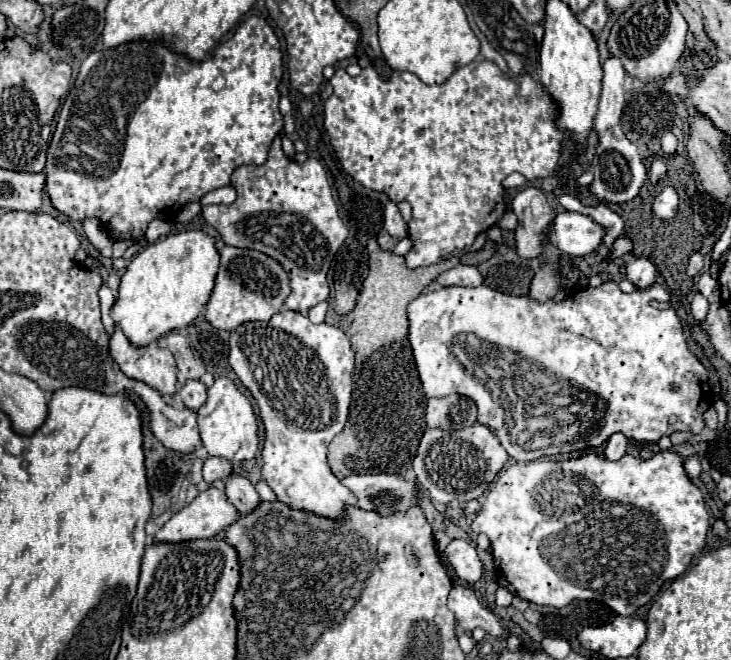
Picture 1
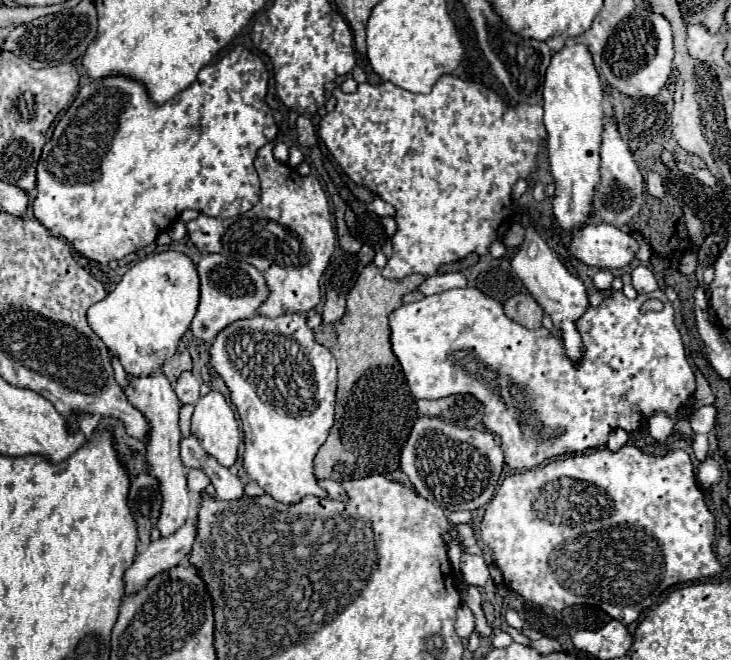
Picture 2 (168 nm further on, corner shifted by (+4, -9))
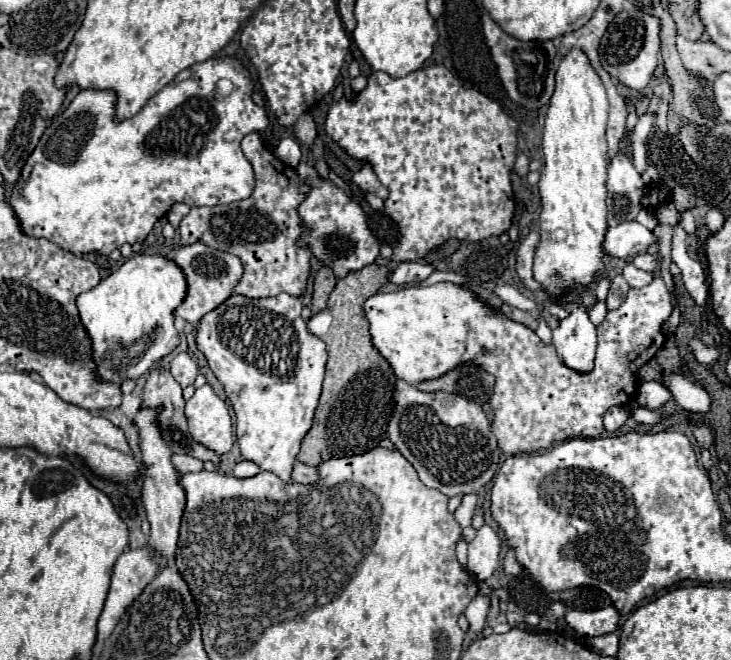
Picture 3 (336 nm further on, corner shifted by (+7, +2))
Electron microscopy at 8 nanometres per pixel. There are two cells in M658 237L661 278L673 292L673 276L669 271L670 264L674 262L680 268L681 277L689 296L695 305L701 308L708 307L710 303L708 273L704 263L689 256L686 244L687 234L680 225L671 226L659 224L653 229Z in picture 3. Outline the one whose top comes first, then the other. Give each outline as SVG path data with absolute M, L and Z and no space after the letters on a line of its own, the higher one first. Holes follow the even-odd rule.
M659 224L653 229L653 232L658 237L659 244L659 258L660 258L660 270L661 278L668 287L669 292L673 292L673 276L669 271L670 264L673 263L671 260L671 249L673 243L674 226Z
M680 225L674 226L671 260L680 268L681 277L689 296L701 308L710 303L708 273L704 263L689 256L687 234Z

